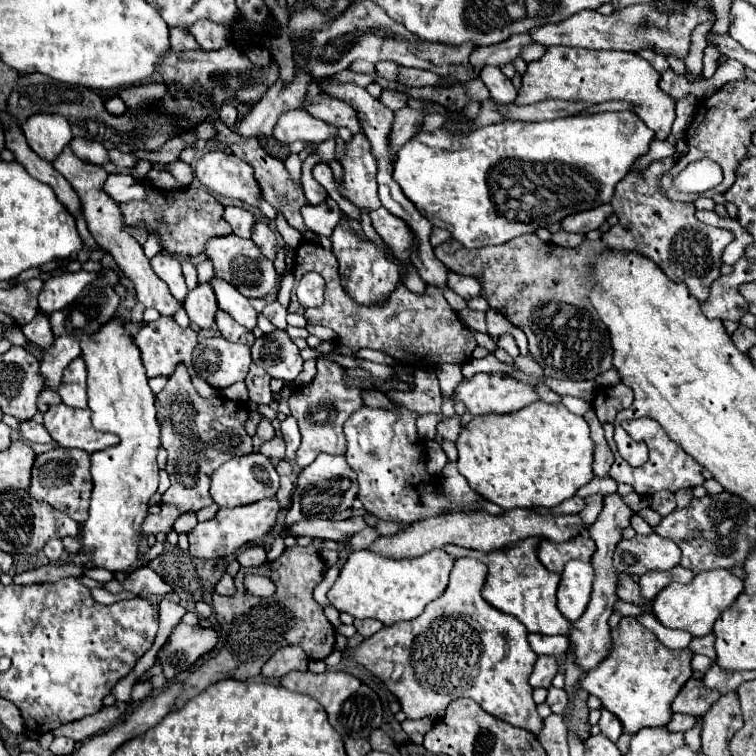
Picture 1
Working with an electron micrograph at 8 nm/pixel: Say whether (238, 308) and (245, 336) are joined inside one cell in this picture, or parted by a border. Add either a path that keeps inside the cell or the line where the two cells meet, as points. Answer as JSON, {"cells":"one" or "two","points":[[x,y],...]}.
{"cells":"two","points":[[219,310],[229,313],[230,317],[232,317],[234,321],[241,323],[244,327],[246,327],[246,329],[252,331]]}

